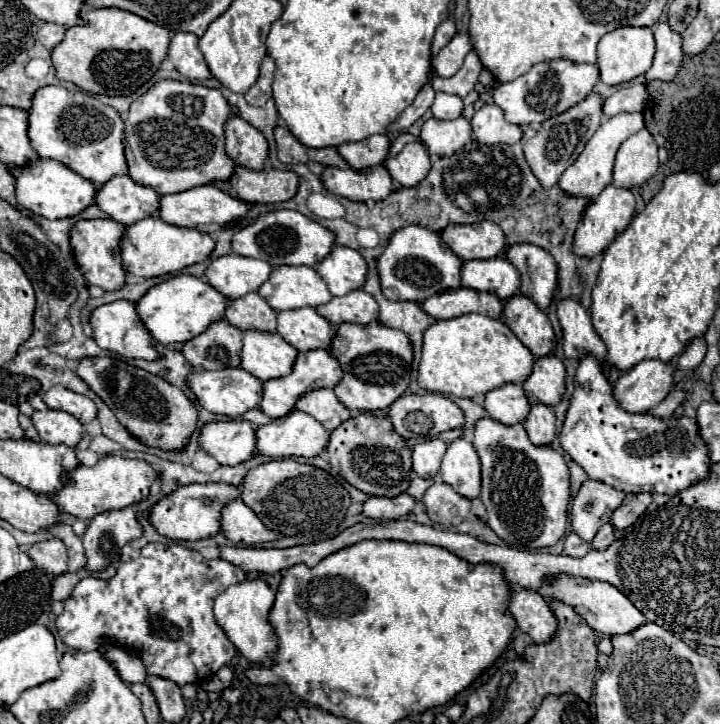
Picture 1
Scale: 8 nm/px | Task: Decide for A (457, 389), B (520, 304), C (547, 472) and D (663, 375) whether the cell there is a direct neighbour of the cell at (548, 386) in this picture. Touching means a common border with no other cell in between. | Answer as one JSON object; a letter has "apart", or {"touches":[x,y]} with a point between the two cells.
{"A":{"touches":[530,372]},"B":{"touches":[542,356]},"C":"apart","D":"apart"}

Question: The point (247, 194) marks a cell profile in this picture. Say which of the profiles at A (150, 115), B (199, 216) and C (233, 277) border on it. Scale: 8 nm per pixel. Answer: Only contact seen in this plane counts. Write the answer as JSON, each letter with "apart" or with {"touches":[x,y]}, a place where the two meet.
{"A":{"touches":[226,179]},"B":{"touches":[229,194]},"C":"apart"}

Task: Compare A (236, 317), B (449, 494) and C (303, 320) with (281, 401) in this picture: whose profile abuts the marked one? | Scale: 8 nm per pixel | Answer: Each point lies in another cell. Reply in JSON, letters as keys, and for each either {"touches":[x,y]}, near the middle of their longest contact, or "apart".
{"A":"apart","B":"apart","C":{"touches":[313,349]}}

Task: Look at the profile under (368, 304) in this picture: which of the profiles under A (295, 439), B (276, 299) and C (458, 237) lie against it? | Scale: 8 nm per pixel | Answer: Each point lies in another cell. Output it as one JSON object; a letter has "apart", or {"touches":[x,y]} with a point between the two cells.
{"A":"apart","B":{"touches":[324,303]},"C":"apart"}

